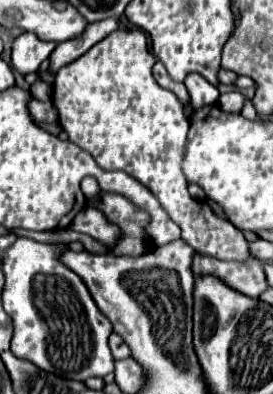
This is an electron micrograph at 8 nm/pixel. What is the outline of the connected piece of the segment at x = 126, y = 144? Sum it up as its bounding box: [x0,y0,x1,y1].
[53,29,253,261]

